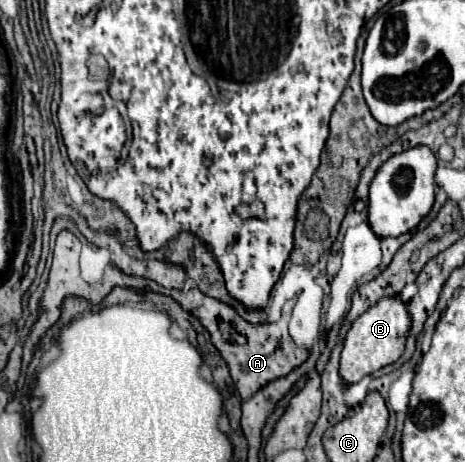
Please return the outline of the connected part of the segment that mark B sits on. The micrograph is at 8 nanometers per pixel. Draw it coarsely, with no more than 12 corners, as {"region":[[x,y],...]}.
{"region":[[383,298],[349,328],[339,374],[347,384],[395,362],[411,320]]}

